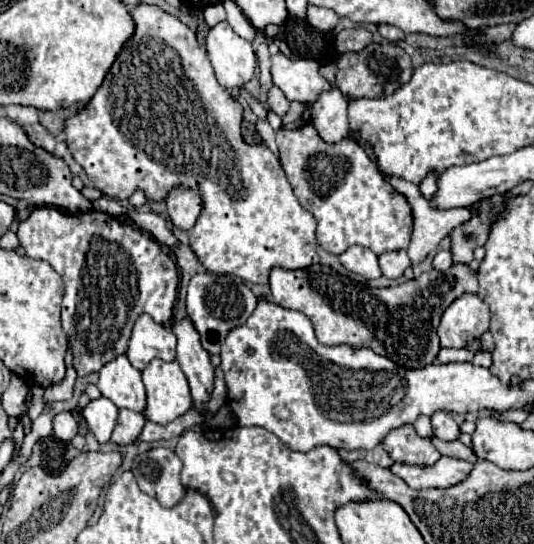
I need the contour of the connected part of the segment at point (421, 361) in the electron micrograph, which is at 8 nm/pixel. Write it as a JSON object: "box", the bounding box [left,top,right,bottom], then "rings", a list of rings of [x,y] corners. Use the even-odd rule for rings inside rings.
{"box":[269,263,477,369],"rings":[[[455,263],[449,271],[431,269],[421,279],[377,289],[339,275],[325,265],[297,271],[275,267],[269,275],[269,287],[277,305],[301,311],[311,319],[315,335],[323,345],[347,343],[351,347],[371,347],[397,365],[413,369],[433,363],[441,349],[437,337],[439,319],[459,295],[477,293],[477,273],[465,263]]]}

